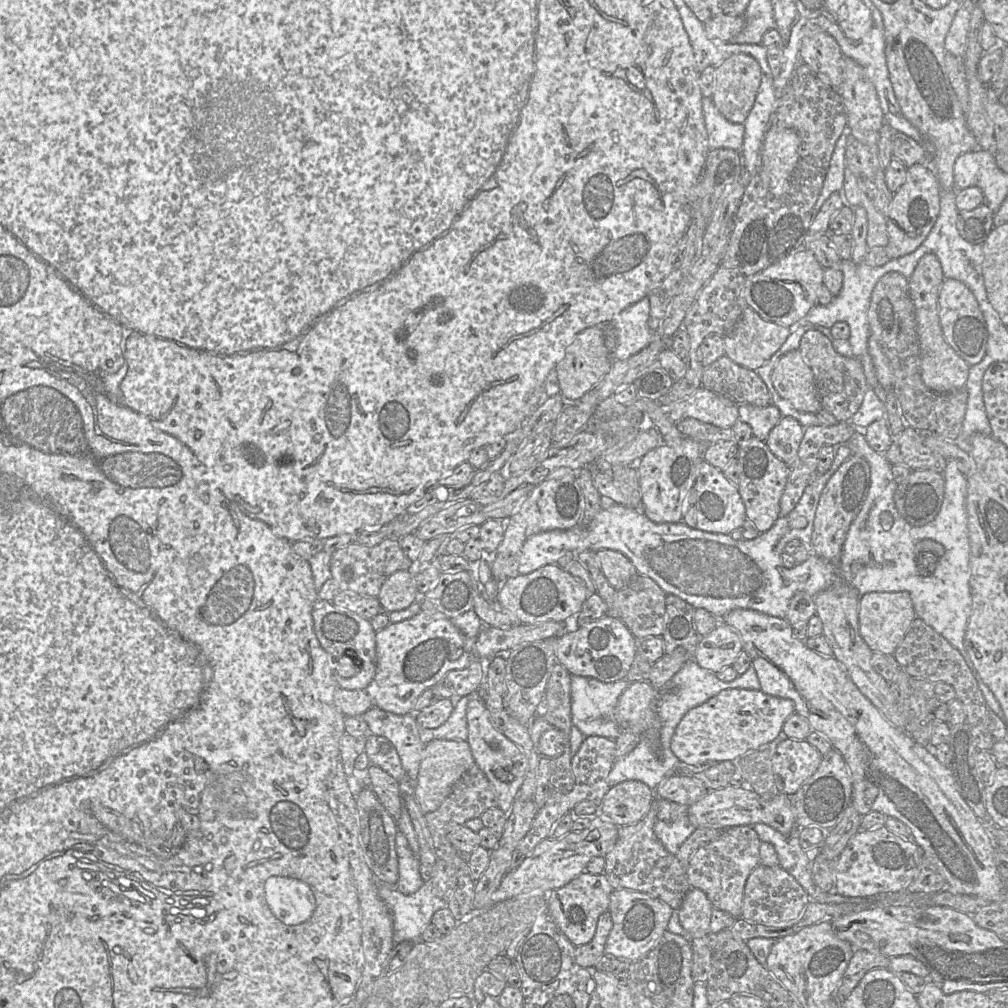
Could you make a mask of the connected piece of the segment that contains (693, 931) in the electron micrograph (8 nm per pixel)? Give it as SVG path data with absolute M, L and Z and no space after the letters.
M691 887L685 895L678 912L679 922L693 938L702 937L710 933L710 923L713 905L706 894Z

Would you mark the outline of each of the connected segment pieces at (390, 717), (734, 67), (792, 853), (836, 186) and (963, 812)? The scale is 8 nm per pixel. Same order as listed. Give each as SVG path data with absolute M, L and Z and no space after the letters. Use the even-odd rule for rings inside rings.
M373 707L359 717L367 723L370 733L391 741L407 777L415 780L425 747L419 737L415 714L396 715Z
M735 54L715 67L711 99L728 121L744 124L760 83L761 68L757 60L748 54Z
M756 823L751 827L758 834L762 842L763 841L768 842L774 846L778 854L779 865L797 880L797 882L807 892L811 901L826 903L826 904L841 904L841 903L858 903L858 902L862 902L863 900L871 900L871 899L862 899L862 898L852 898L841 895L837 892L826 892L821 890L814 883L812 861L808 859L805 849L801 848L799 844L798 827L796 828L796 831L794 831L794 833L791 833L789 835L784 835L779 831L777 831L772 826L769 826L764 823Z
M846 127L843 134L836 143L829 170L827 172L822 190L815 204L815 213L821 208L824 202L835 192L840 192L844 184L844 174L846 169L845 149L850 131Z
M738 609L719 618L734 628L751 658L765 694L790 699L795 713L804 717L812 730L824 735L845 760L852 780L852 805L861 815L871 811L884 813L903 822L910 830L914 841L923 849L924 856L936 867L947 883L947 891L955 894L981 898L987 902L1001 900L1005 892L994 860L994 847L988 837L985 824L978 819L963 800L954 772L941 764L924 746L916 743L902 729L891 724L859 692L845 669L834 657L824 657L811 650L794 637L792 625L785 619L762 614L753 610ZM870 787L878 789L878 795L869 799L865 791Z

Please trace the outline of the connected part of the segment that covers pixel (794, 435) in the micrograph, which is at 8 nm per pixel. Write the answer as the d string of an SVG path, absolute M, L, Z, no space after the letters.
M782 417L770 431L765 443L778 459L787 464L797 455L804 429L796 419Z

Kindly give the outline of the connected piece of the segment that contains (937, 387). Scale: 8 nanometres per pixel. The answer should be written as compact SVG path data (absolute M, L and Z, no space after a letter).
M932 253L922 256L908 278L909 294L916 313L922 380L928 389L936 393L948 393L965 388L970 369L970 365L947 343L942 332L938 297L944 280L939 259Z

